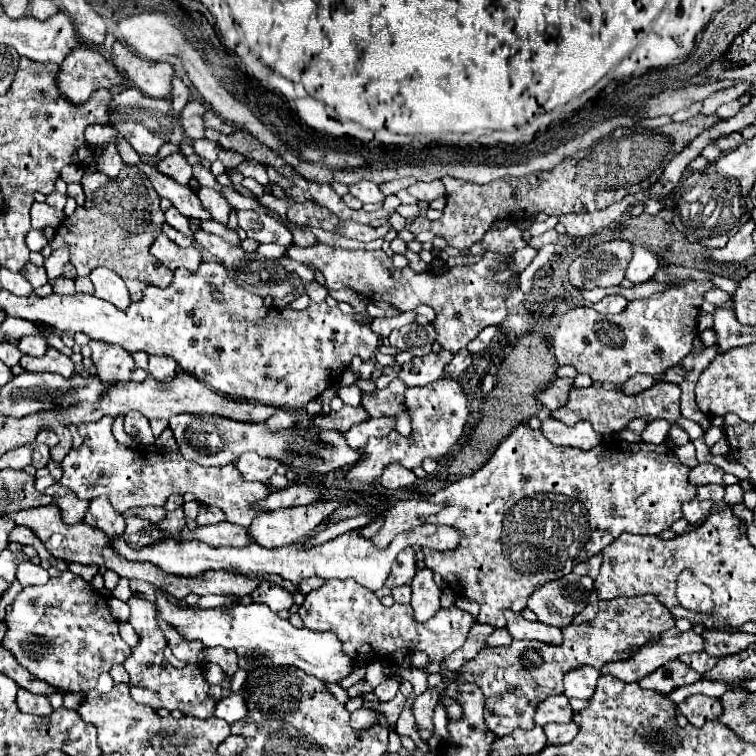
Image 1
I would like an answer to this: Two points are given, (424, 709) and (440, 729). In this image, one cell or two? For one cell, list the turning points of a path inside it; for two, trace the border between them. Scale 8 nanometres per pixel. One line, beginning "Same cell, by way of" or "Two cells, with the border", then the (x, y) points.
Two cells, with the border (434, 735), (433, 716), (434, 709), (438, 704)

